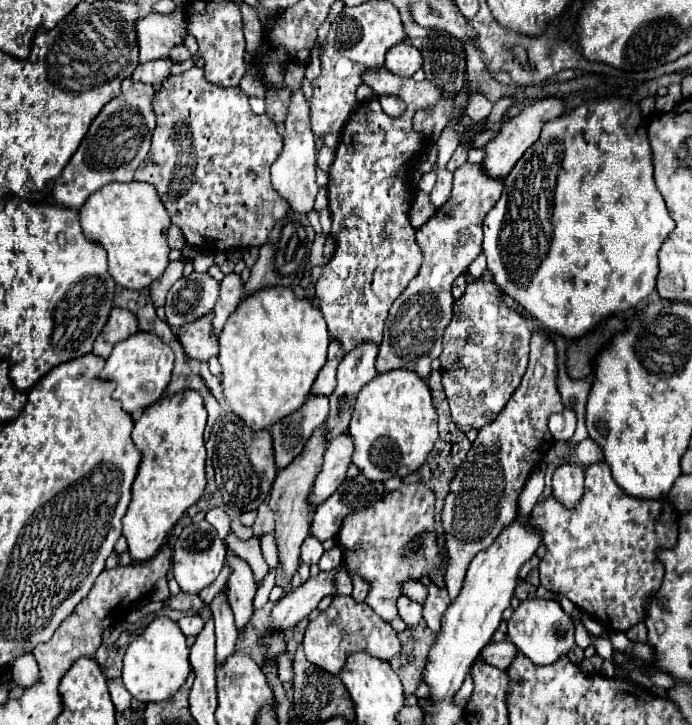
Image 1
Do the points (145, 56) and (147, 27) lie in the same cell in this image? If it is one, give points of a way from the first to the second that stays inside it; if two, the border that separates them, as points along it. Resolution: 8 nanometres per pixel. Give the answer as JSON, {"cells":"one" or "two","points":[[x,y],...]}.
{"cells":"one","points":[[144,42]]}

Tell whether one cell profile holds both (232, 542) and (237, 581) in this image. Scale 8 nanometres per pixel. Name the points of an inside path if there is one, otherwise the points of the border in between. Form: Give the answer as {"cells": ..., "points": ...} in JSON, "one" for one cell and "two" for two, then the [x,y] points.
{"cells":"two","points":[[228,552],[234,553],[248,562],[252,569],[254,580],[258,585]]}

